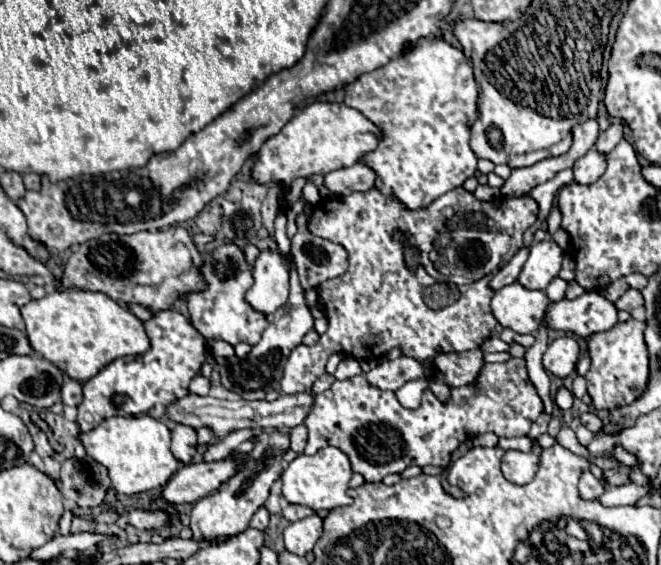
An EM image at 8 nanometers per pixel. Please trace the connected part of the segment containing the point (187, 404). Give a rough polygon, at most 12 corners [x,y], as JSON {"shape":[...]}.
{"shape":[[222,386],[215,395],[168,406],[168,418],[210,426],[218,438],[240,428],[292,428],[314,398],[282,394],[245,400]]}

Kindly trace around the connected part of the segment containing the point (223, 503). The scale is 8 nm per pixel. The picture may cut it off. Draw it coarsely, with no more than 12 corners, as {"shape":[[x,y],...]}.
{"shape":[[284,432],[252,438],[242,470],[198,500],[194,536],[236,536],[264,506],[290,449]]}

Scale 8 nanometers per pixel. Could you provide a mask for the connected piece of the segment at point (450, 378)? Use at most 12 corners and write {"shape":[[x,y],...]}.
{"shape":[[480,348],[438,352],[438,378],[450,388],[474,382]]}

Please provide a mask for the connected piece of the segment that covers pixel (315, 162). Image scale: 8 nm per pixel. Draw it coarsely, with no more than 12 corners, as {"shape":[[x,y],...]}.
{"shape":[[338,102],[300,104],[258,150],[250,176],[354,166],[380,130]]}

